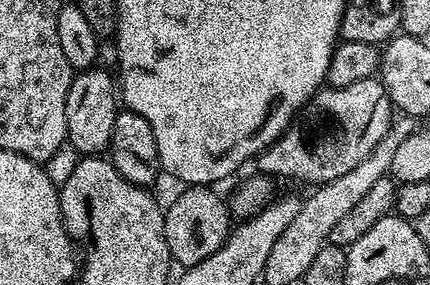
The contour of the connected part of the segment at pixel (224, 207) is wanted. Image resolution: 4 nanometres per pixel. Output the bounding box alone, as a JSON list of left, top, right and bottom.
[163,185,233,269]

